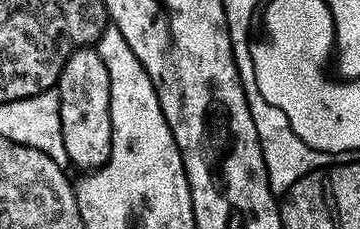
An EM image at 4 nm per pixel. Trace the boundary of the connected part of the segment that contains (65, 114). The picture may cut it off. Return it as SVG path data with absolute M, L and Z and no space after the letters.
M94 47L78 48L67 59L59 75L57 89L60 98L61 134L64 135L65 151L70 163L83 168L82 170L102 168L111 153L113 138L111 91L109 70L105 70L105 62L101 62Z

